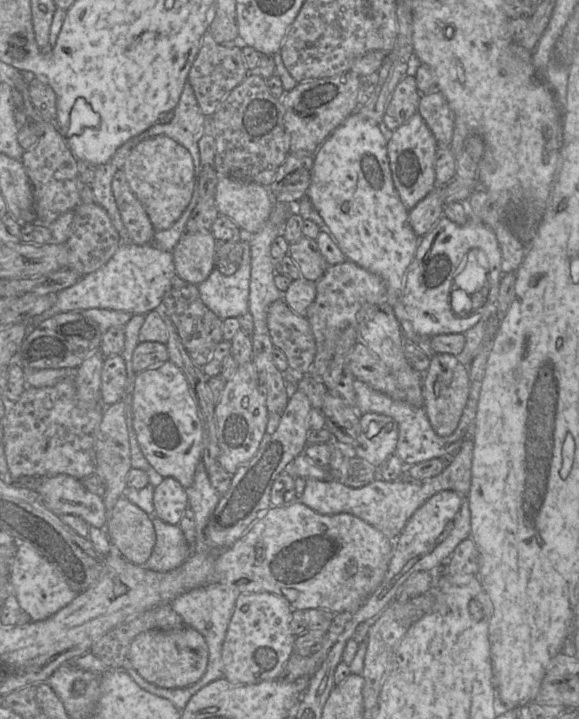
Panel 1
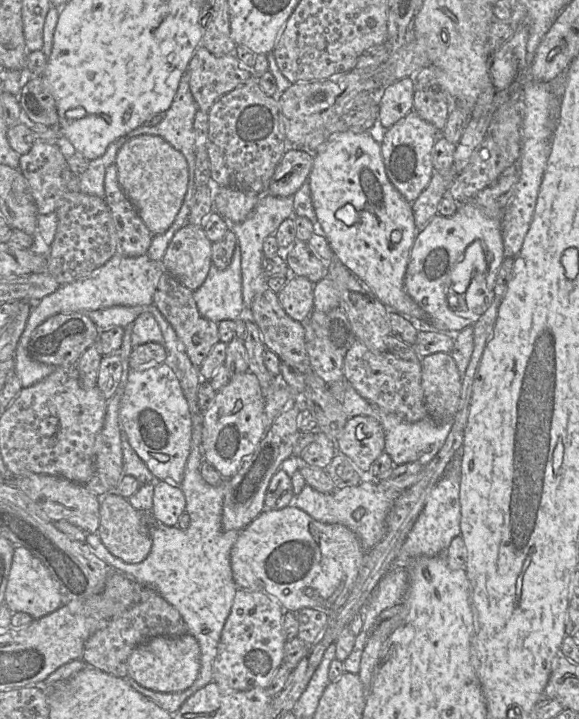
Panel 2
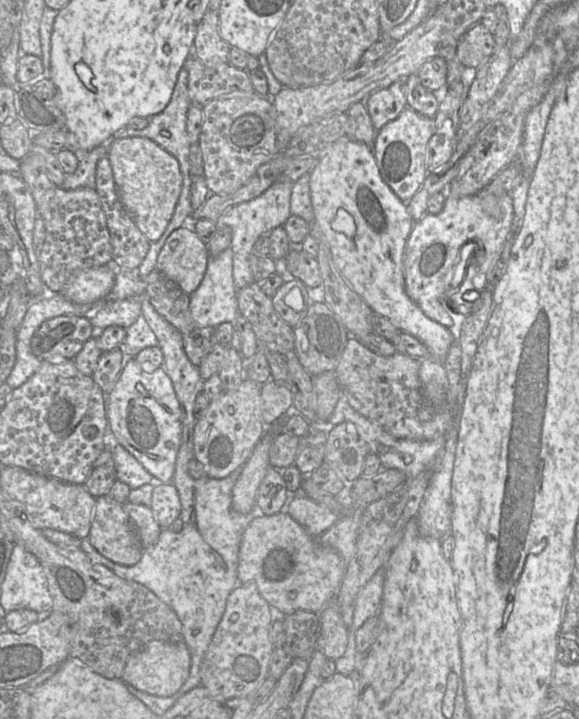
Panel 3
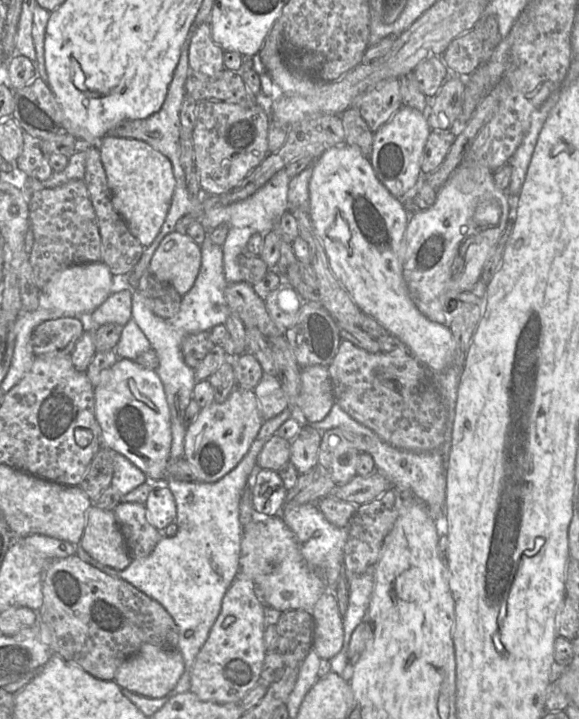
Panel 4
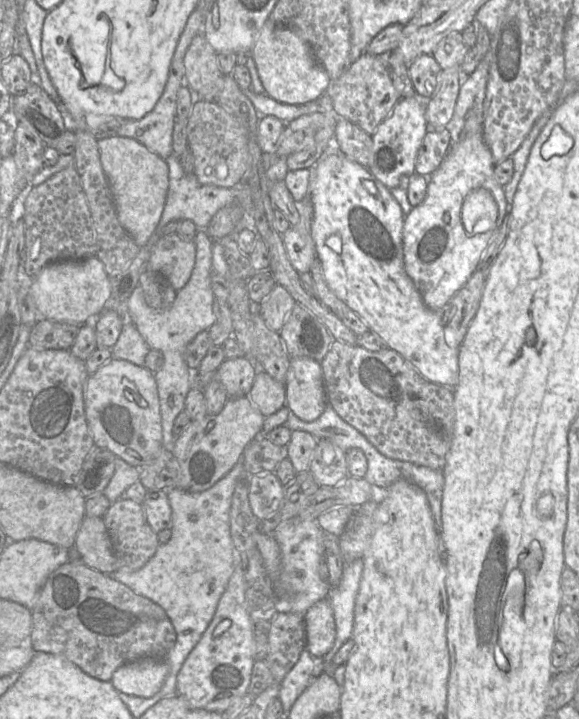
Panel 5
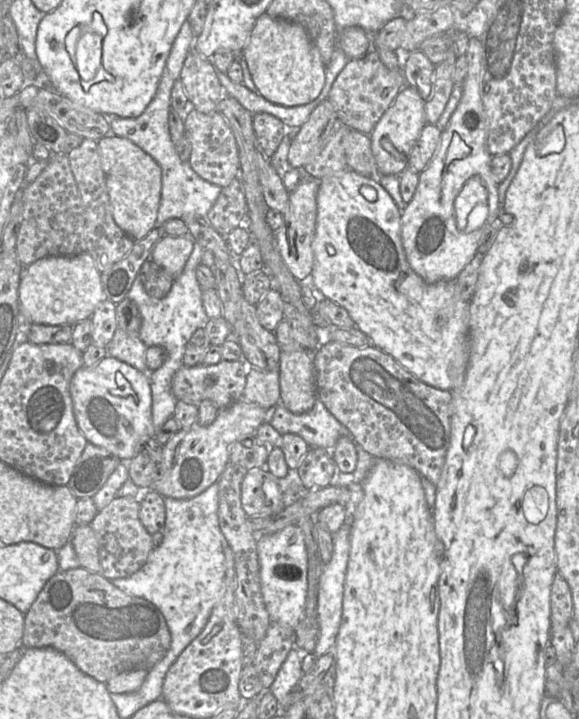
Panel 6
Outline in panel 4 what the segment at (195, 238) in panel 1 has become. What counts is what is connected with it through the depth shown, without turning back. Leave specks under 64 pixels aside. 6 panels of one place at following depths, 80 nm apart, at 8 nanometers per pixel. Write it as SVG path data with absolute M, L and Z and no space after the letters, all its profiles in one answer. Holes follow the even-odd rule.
M176 231L166 235L154 252L148 272L180 294L188 293L201 266L200 245Z

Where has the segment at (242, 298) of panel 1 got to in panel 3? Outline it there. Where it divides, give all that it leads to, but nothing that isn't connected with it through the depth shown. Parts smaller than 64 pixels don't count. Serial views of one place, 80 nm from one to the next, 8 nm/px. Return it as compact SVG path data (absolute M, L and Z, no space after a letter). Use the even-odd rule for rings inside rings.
M229 247L217 256L208 257L207 268L198 288L188 294L191 317L199 327L217 327L222 323L234 323L239 315L237 289L233 280L233 252Z

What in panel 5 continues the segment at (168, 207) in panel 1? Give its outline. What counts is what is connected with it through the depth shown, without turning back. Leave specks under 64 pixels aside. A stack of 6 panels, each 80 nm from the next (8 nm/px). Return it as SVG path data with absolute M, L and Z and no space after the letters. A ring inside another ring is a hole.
M112 136L98 140L97 145L118 220L136 244L144 246L156 232L165 207L169 186L168 166L161 157L133 138Z

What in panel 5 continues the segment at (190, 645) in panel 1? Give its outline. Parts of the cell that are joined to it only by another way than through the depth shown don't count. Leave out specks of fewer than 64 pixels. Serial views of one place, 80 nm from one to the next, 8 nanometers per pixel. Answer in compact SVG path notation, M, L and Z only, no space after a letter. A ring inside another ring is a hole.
M142 658L117 668L110 681L118 692L152 697L163 687L169 672L165 660Z

